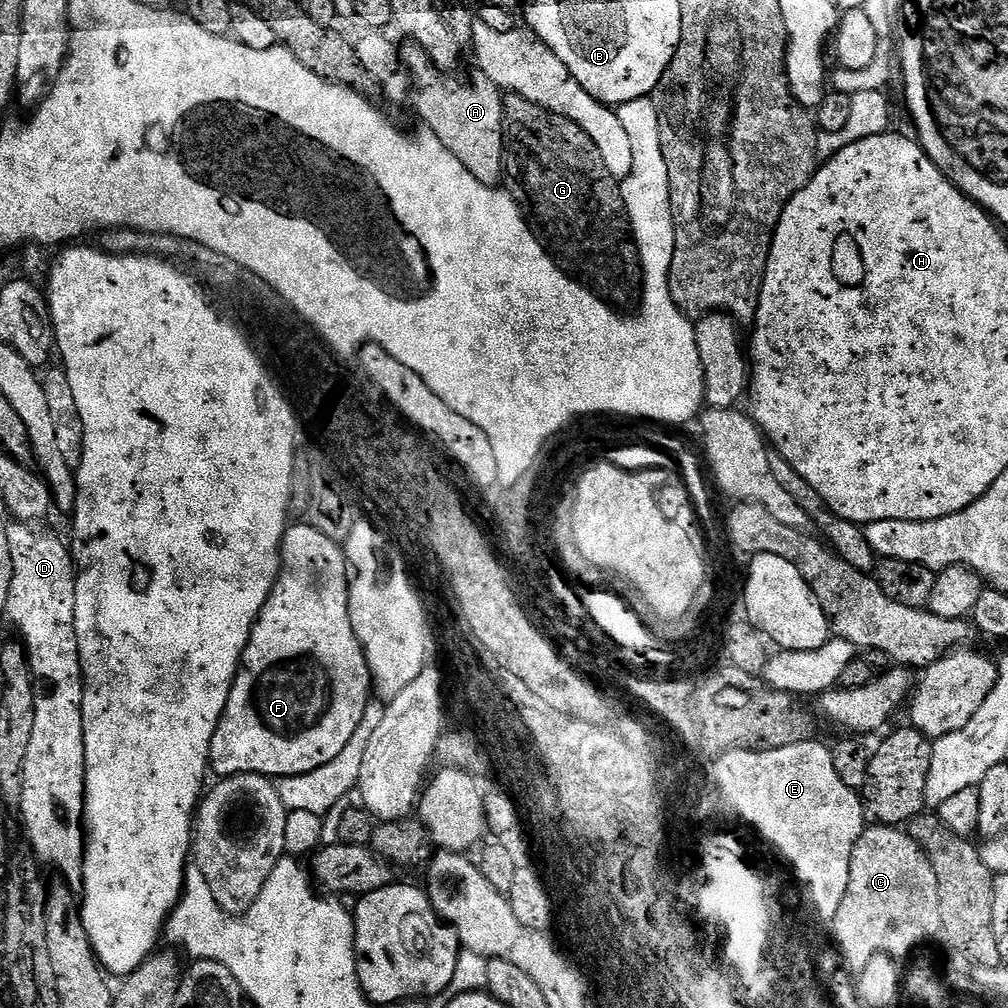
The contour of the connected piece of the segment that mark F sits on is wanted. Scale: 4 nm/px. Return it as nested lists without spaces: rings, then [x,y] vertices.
[[[307,522],[295,524],[293,523],[285,531],[284,541],[280,544],[280,576],[276,580],[275,586],[272,587],[272,592],[268,595],[268,601],[264,603],[259,618],[252,626],[248,644],[244,647],[242,670],[236,674],[236,681],[232,683],[230,690],[230,698],[226,702],[222,718],[214,730],[214,738],[210,742],[208,763],[211,771],[217,772],[217,777],[220,778],[238,774],[258,774],[269,778],[301,776],[307,772],[318,770],[318,766],[326,766],[326,762],[334,762],[334,758],[338,758],[338,754],[342,754],[342,750],[346,750],[346,742],[350,742],[350,738],[354,738],[354,730],[358,730],[358,726],[366,714],[366,706],[374,692],[372,675],[368,669],[364,651],[354,634],[354,626],[350,622],[350,610],[348,609],[350,573],[348,562],[344,559],[344,549],[337,541],[326,538],[326,534],[322,534],[311,524]]]

